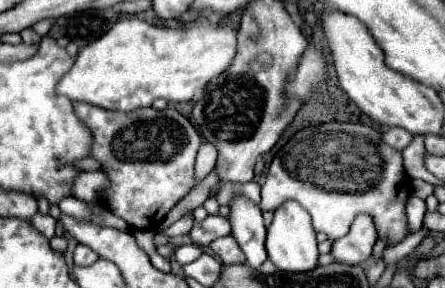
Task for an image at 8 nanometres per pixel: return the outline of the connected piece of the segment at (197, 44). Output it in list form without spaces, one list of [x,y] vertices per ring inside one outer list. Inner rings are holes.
[[[125,17],[119,19],[97,41],[81,47],[75,65],[59,81],[57,91],[69,97],[71,101],[85,101],[111,111],[133,111],[137,107],[149,107],[155,99],[165,99],[169,103],[183,103],[191,101],[199,91],[205,89],[205,85],[211,79],[229,69],[233,65],[235,53],[237,53],[237,33],[225,21],[211,23],[205,17],[199,17],[185,23],[183,27],[171,29],[151,25],[137,17]]]

